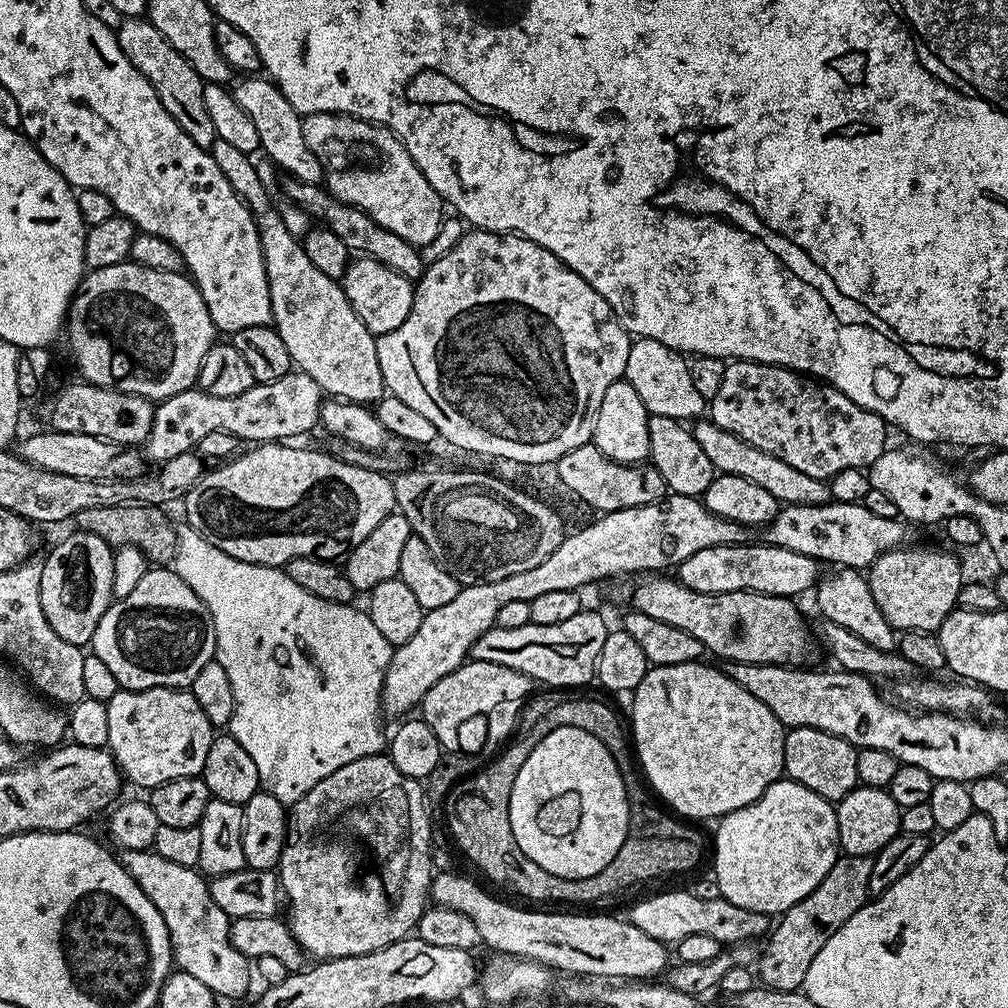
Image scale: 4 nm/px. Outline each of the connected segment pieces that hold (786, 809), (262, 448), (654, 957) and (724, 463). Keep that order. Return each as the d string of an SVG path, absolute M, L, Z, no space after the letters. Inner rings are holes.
M781 778L776 780L752 804L734 810L719 821L716 828L716 884L719 895L746 910L783 914L790 906L802 902L834 866L840 839L836 809L814 790L806 790L798 782Z
M264 442L245 456L240 454L221 463L221 468L213 472L212 469L205 471L182 498L183 519L191 528L198 530L206 542L230 554L230 558L251 564L286 566L299 556L339 561L347 557L362 538L373 532L378 522L397 511L394 486L385 473L363 468L347 459L339 460L328 452L292 446L288 442Z
M444 872L433 875L431 899L441 908L458 910L458 914L466 914L466 918L474 921L478 926L478 934L485 945L489 944L496 954L514 956L526 960L534 960L543 964L549 970L560 972L573 972L576 978L615 978L620 982L634 982L648 980L665 971L669 967L669 949L660 940L650 938L638 926L634 926L627 918L620 920L616 916L571 916L568 910L540 910L544 912L531 912L531 907L521 906L519 903L507 904L496 896L491 896L484 888L479 888L472 880L459 876L456 872Z
M711 418L697 419L691 425L691 430L693 438L698 442L698 446L702 446L706 458L710 458L717 473L746 478L746 482L754 482L754 486L762 486L762 490L774 494L774 498L781 505L818 506L832 500L828 481L810 478L810 474L794 470L794 466L782 462L782 458L774 458L774 454L766 454L766 450L758 450L758 446L750 446L750 442L722 430L722 426L718 426Z

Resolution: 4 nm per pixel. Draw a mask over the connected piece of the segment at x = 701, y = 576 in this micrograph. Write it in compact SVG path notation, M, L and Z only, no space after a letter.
M745 542L723 544L698 550L698 554L690 554L690 558L678 566L678 579L690 590L698 590L702 594L761 592L771 596L800 598L807 588L808 591L815 589L818 583L816 568L818 561L806 554L798 554L767 542Z

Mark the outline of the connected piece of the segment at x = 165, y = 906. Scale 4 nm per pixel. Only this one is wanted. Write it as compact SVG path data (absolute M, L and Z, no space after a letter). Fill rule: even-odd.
M145 850L143 852L125 852L119 853L118 859L123 864L138 886L156 906L162 914L162 918L168 927L170 934L173 961L175 965L183 972L191 974L198 982L205 983L206 987L217 997L238 998L244 995L249 986L250 978L252 980L252 966L247 956L242 955L231 942L230 917L214 902L208 889L209 881L196 868L187 868L178 866L178 862L169 862L162 858L154 850Z

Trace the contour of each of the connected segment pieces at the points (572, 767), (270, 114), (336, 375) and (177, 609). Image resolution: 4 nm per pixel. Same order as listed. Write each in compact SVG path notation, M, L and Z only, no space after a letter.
M561 726L558 730L546 734L546 738L542 738L542 742L538 742L538 746L530 750L530 758L522 762L522 770L518 770L518 778L514 778L514 790L510 790L510 826L514 830L514 838L522 854L526 854L530 862L538 862L542 870L550 870L550 874L558 874L562 878L590 878L588 872L596 872L600 864L608 864L608 856L616 852L616 847L620 844L620 836L624 836L624 824L628 821L628 812L624 808L625 794L623 775L618 770L610 750L606 750L606 746L602 746L602 742L594 738L594 734L586 734L586 730L574 726Z
M248 74L237 79L231 85L230 91L234 102L238 102L238 106L246 110L250 122L254 122L263 155L272 160L281 173L311 184L320 184L325 179L324 165L316 157L314 150L306 146L306 138L302 138L301 113L296 112L294 106L290 106L290 102L271 79L260 74Z
M218 138L213 142L210 151L218 163L218 168L230 182L231 188L242 198L255 219L256 228L259 230L259 240L262 242L267 285L270 286L272 324L279 337L282 338L282 342L285 343L293 365L310 378L314 378L314 382L318 382L321 393L327 394L329 397L365 406L375 405L376 401L386 392L382 370L378 366L376 337L362 322L362 318L358 318L354 306L350 306L343 287L337 281L326 278L326 274L322 274L322 270L315 268L314 262L310 262L310 257L306 254L301 237L287 230L269 193L266 192L266 188L256 173L255 161L251 155L235 149L230 142Z
M152 566L138 586L121 600L113 599L112 604L102 614L98 630L94 630L90 645L91 655L102 658L102 663L118 678L121 689L141 692L151 688L187 689L194 682L198 670L206 666L216 655L216 635L214 622L198 594L178 578L178 574L168 566Z

